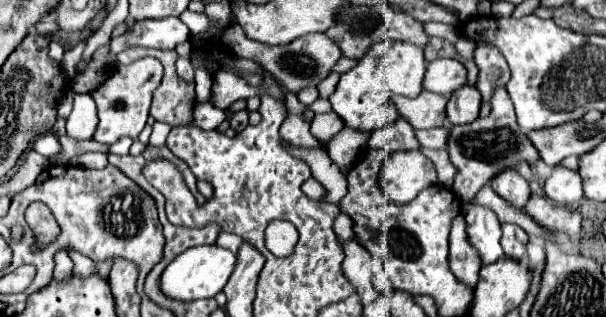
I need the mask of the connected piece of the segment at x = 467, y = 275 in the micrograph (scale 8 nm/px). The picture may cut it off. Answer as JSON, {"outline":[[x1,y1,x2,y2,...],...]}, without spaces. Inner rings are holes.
{"outline":[[456,216,450,232,450,270,460,278,460,282,468,282,468,286,476,288,480,258,478,252,468,244,466,238,466,222,464,216]]}

